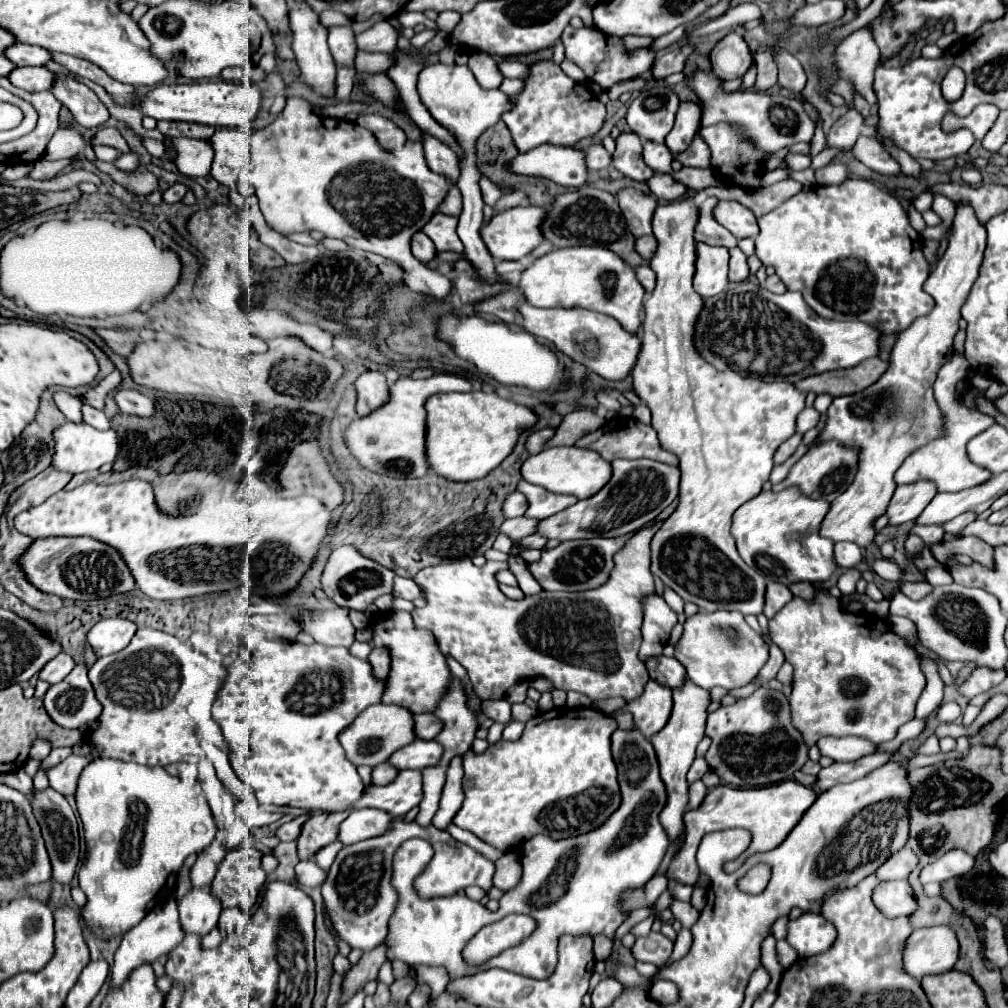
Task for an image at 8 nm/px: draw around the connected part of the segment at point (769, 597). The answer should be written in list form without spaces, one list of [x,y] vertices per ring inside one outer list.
[[[776,581],[766,585],[766,607],[764,607],[764,615],[768,619],[772,619],[794,595],[790,593],[790,589],[786,585],[780,585]]]

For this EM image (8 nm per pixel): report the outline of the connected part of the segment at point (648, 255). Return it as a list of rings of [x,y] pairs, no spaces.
[[[644,235],[636,239],[636,251],[642,255],[644,261],[652,259],[652,255],[656,253],[656,247],[658,247],[658,241],[654,235]]]

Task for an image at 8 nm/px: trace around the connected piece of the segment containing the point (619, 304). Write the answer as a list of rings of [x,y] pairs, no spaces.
[[[584,245],[584,247],[562,247],[546,253],[534,265],[530,265],[520,279],[520,289],[526,301],[534,307],[584,307],[614,317],[626,331],[636,333],[642,325],[642,295],[644,287],[636,279],[634,269],[624,263],[616,253],[606,247]]]

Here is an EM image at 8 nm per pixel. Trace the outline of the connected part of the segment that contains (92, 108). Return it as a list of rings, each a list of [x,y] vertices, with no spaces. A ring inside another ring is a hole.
[[[58,75],[52,93],[62,105],[70,109],[76,123],[86,129],[100,127],[110,119],[110,113],[106,105],[98,99],[98,95],[90,87],[78,83],[76,79]]]

